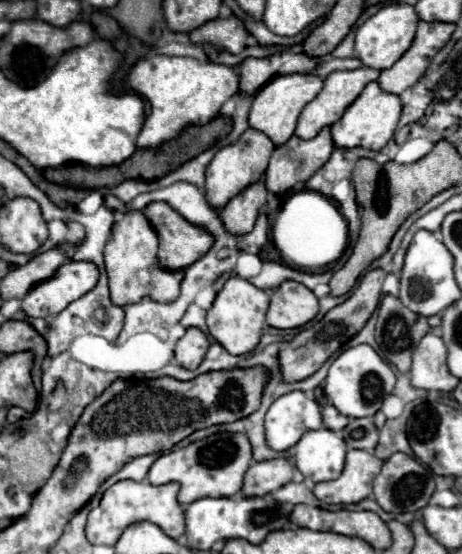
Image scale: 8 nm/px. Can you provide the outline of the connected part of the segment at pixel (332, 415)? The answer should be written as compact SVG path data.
M326 404L322 408L322 420L324 420L324 426L330 428L332 432L340 432L348 424L348 418L338 414L338 410L332 404Z

